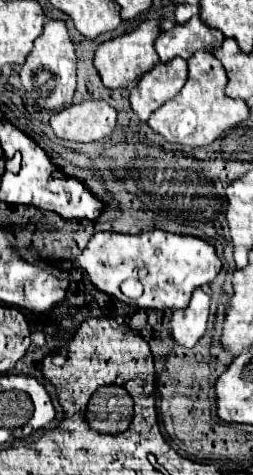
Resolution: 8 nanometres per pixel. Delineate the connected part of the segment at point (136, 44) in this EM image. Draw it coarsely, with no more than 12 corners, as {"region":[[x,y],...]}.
{"region":[[160,17],[100,43],[94,65],[108,89],[160,63]]}

